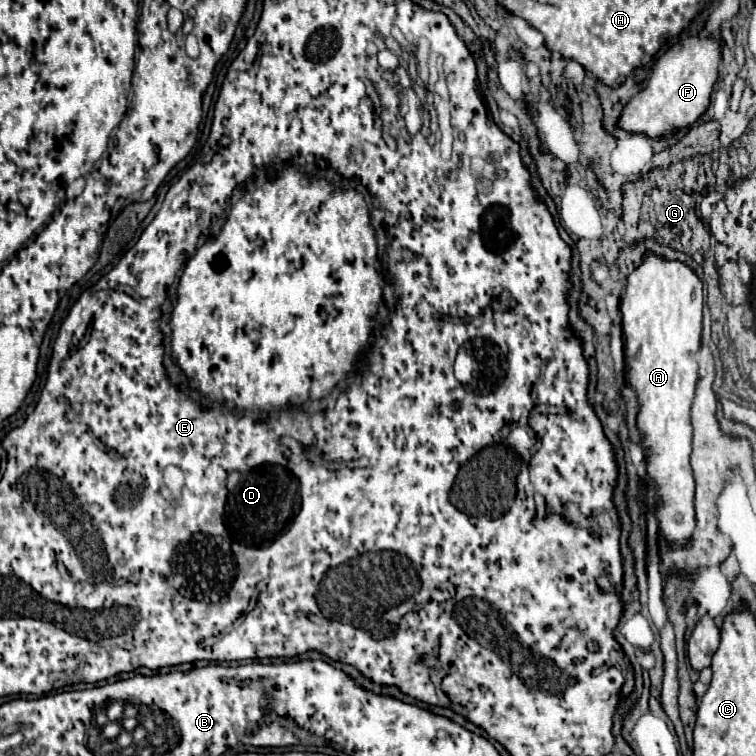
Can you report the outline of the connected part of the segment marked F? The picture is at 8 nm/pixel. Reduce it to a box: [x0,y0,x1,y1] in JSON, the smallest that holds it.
[618,35,722,139]

